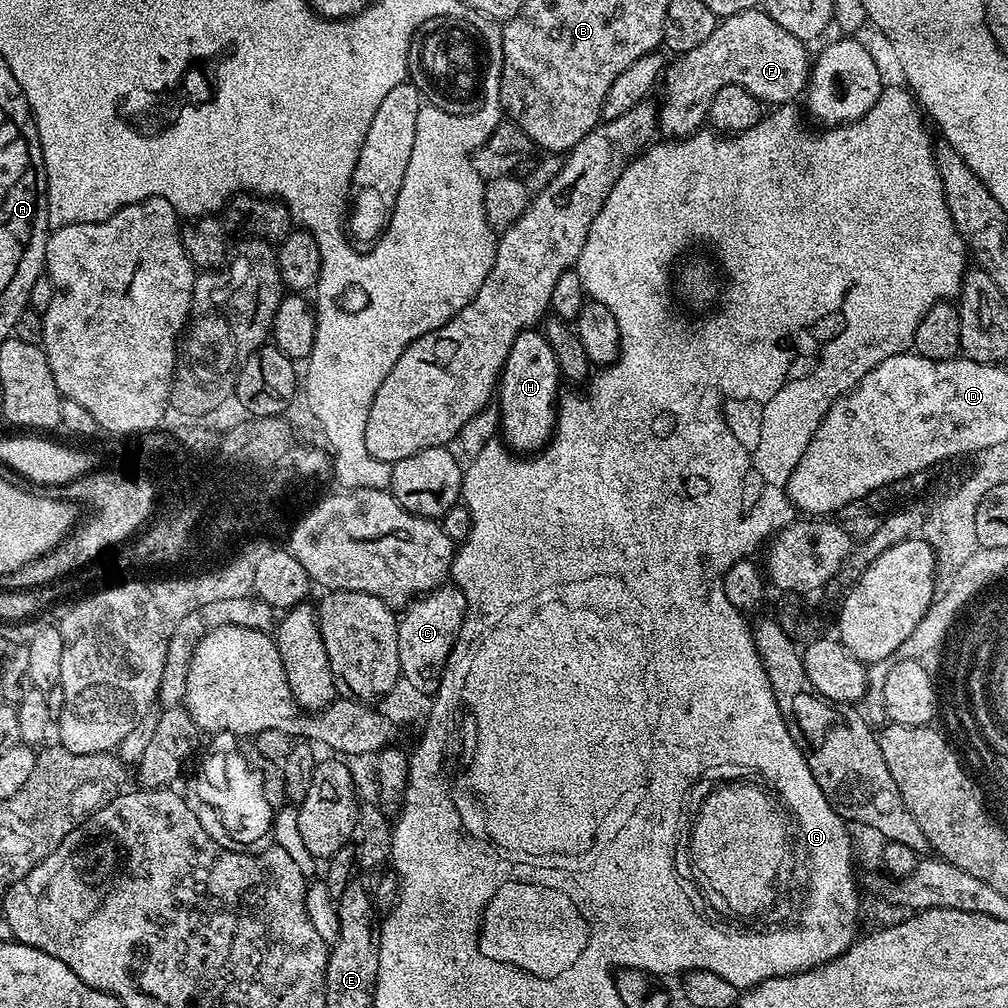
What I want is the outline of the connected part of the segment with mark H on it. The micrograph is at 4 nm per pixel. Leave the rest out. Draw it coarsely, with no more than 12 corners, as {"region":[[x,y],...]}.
{"region":[[543,331],[514,338],[498,381],[502,440],[535,453],[556,427],[560,367]]}

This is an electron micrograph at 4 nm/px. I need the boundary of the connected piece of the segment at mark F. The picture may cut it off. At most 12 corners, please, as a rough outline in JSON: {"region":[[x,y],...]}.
{"region":[[759,7],[723,17],[662,76],[658,128],[705,127],[722,86],[765,105],[808,86],[809,45]]}

